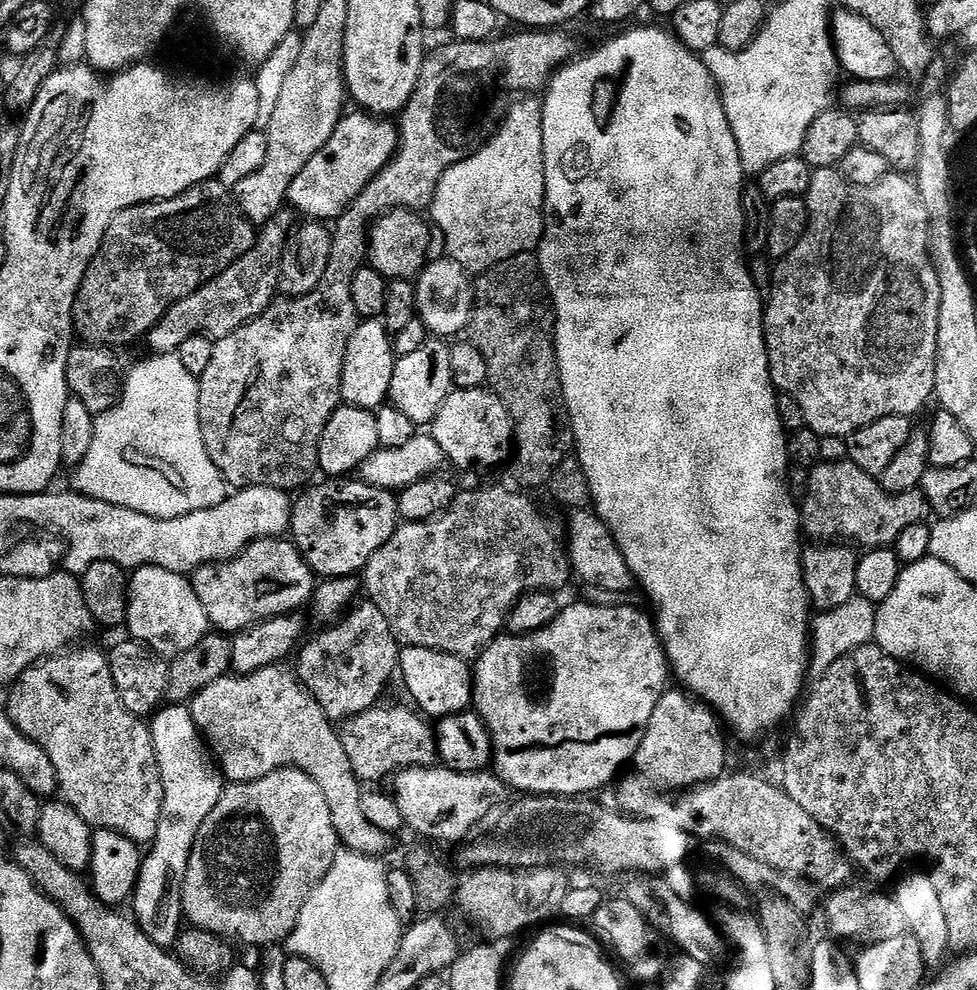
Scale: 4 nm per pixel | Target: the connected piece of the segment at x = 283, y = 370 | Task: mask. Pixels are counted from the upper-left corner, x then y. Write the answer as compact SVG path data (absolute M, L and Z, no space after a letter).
M564 30L516 31L520 32L504 36L501 40L456 40L425 59L418 86L398 116L400 144L396 147L395 156L335 221L330 262L326 266L326 274L322 274L322 282L318 282L316 289L305 296L273 300L272 305L258 318L215 341L214 354L206 366L206 374L198 377L198 414L206 454L210 454L210 462L218 466L225 484L236 490L266 486L291 493L292 488L303 489L313 479L311 476L317 475L320 439L326 430L326 422L330 422L342 404L342 366L346 346L350 346L350 338L358 323L351 284L356 272L365 263L366 241L372 225L387 212L399 208L418 213L431 209L442 174L473 156L484 143L486 131L480 125L480 107L491 92L543 93L552 77L577 55L575 42Z

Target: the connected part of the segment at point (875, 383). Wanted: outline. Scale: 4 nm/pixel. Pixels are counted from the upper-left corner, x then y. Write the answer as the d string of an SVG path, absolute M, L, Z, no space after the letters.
M818 168L813 171L810 178L810 190L806 197L806 203L808 205L806 234L802 234L798 246L794 246L794 250L790 250L790 254L775 265L776 277L772 280L772 297L769 300L767 297L764 309L764 341L768 351L768 369L770 370L772 385L775 386L777 393L792 396L794 402L798 402L798 406L802 406L806 427L821 438L827 438L827 436L841 436L841 438L853 436L858 430L870 426L870 422L878 422L878 418L886 418L887 416L915 417L915 412L922 411L924 403L927 400L931 401L936 391L936 347L938 346L938 314L940 313L940 287L936 277L936 268L932 265L932 259L928 253L928 211L922 202L920 189L917 188L915 179L909 178L904 174L889 174L886 178L882 178L882 182L878 182L878 186L854 186L836 168Z

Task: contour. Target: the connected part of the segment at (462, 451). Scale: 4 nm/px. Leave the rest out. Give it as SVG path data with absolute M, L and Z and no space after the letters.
M487 387L453 390L432 419L430 434L442 448L445 461L461 468L464 474L481 474L487 468L496 468L503 460L505 463L514 451L512 419L508 407Z

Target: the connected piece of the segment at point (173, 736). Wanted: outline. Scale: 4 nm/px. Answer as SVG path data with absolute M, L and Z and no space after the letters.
M184 704L161 707L151 717L150 727L160 771L160 821L158 834L141 859L140 872L136 875L134 919L150 942L168 950L175 945L182 931L180 893L194 838L198 830L202 830L202 822L210 818L210 810L218 806L226 781L196 729L191 707Z

